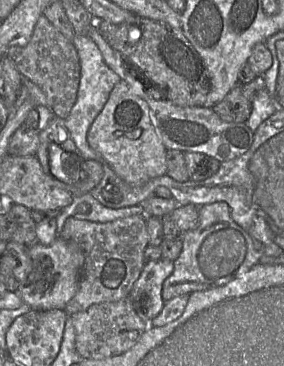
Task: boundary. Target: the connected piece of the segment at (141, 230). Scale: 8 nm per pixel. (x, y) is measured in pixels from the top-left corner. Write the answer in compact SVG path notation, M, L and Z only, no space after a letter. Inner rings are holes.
M134 215L106 223L68 218L60 238L76 243L84 253L78 288L67 303L67 316L81 312L94 304L115 302L129 296L145 265L144 252L149 245L147 216Z

